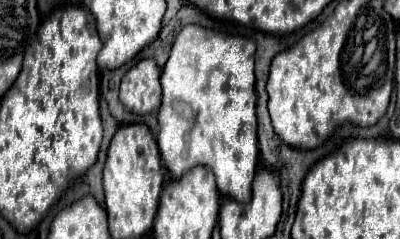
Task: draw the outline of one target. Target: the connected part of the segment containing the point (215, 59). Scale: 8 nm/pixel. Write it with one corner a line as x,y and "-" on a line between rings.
188,24
176,36
172,54
162,70
162,106
158,112
158,148
166,168
174,178
180,178
196,164
212,168
222,196
236,202
250,200
250,186
260,164
256,140
256,90
254,90
254,40
242,36
226,36
198,24

